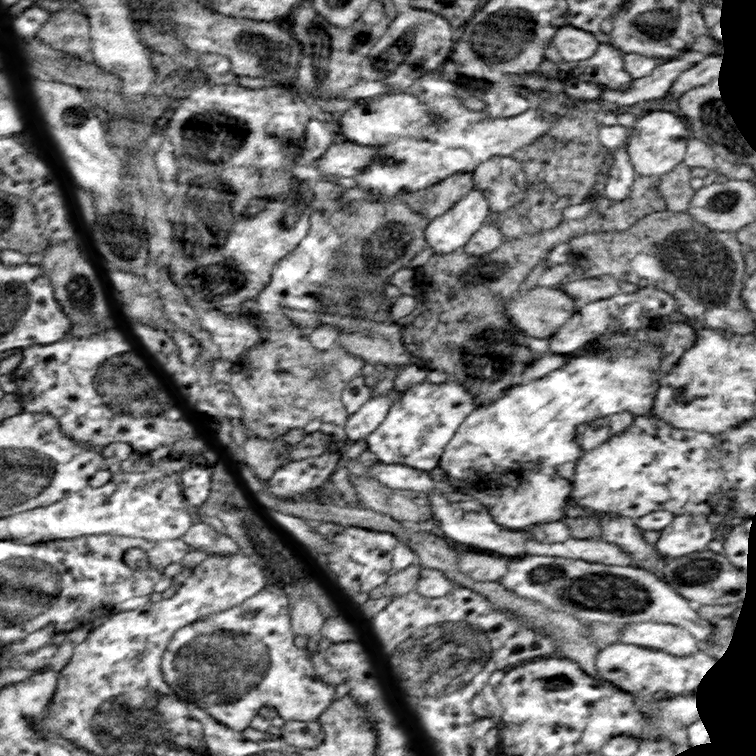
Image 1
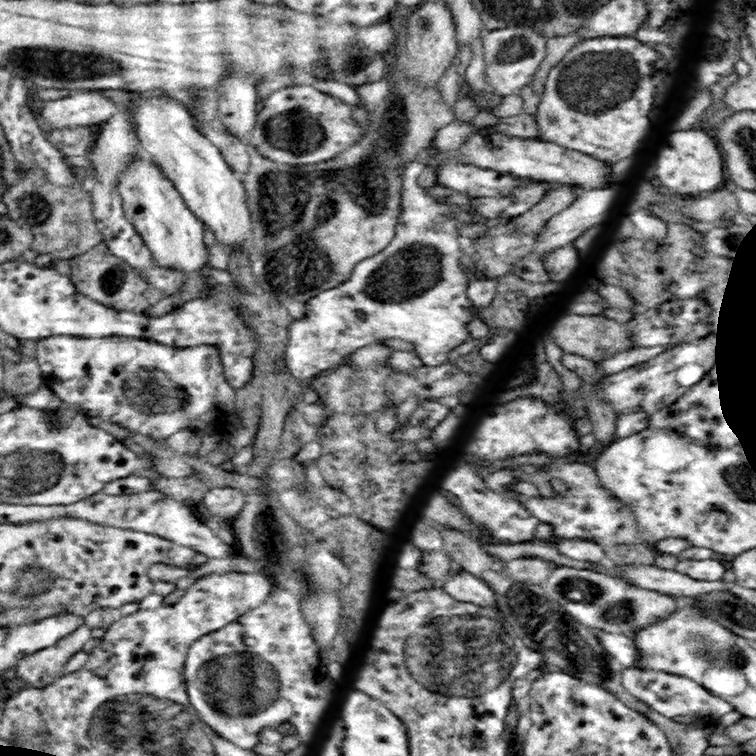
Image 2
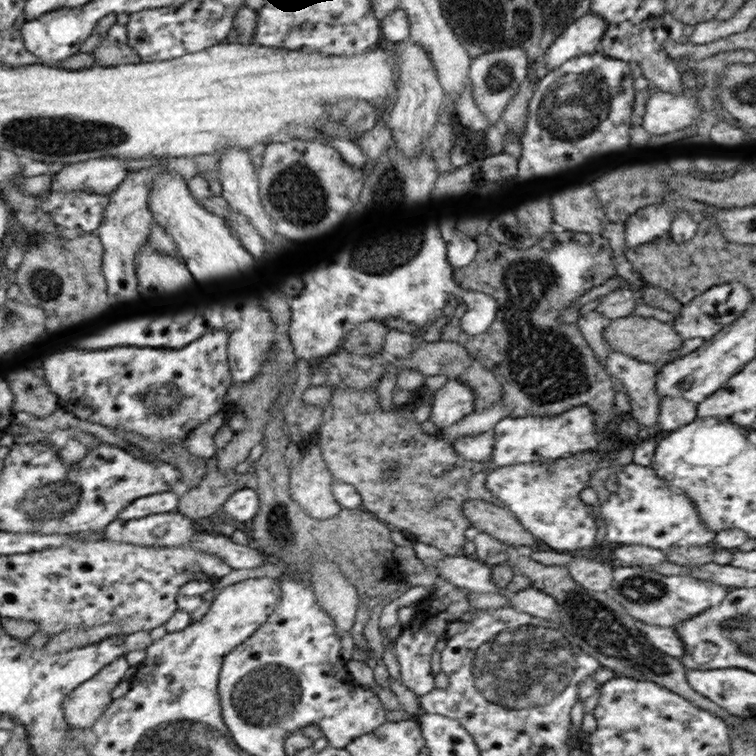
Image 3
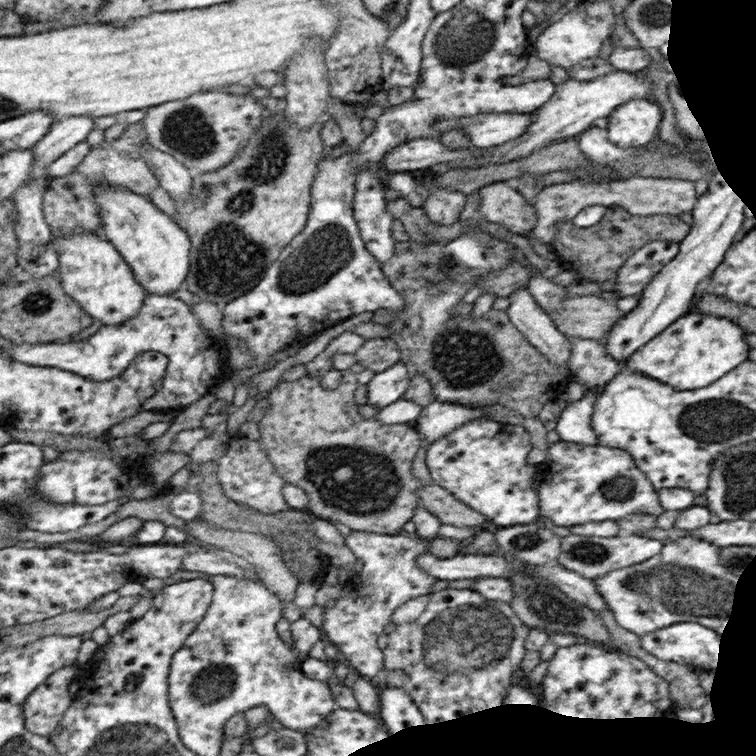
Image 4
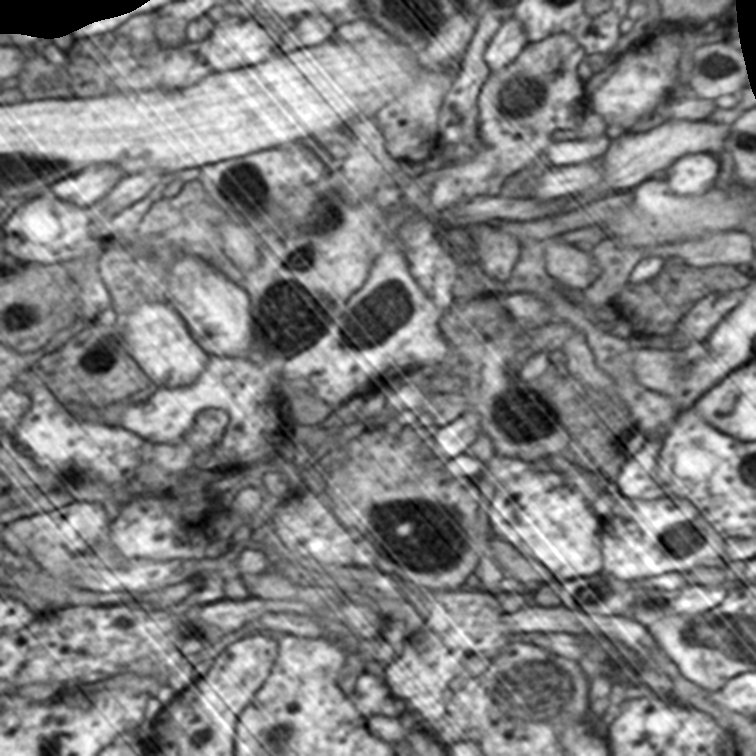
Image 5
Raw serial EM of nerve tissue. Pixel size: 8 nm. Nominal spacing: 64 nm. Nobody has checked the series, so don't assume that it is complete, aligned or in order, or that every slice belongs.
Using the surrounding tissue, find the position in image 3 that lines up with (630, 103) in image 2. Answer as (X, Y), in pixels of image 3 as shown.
(605, 124)

